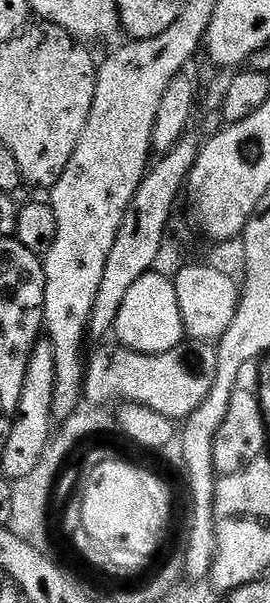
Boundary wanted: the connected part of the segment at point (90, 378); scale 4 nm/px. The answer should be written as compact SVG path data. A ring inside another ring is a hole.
M190 341L162 354L140 354L114 345L114 350L101 350L88 359L85 367L86 403L105 406L108 402L145 406L165 418L184 420L207 400L215 384L217 347L208 342Z

